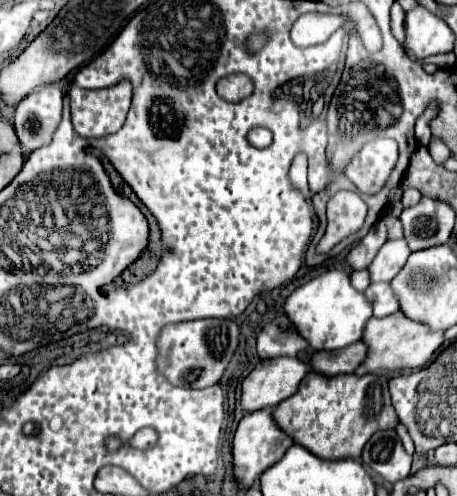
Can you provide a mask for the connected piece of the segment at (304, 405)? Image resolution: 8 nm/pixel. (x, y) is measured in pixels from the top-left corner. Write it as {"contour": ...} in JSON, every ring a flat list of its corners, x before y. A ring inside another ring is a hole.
{"contour":[[309,372,301,380,299,390,293,396,273,408,273,420,295,444,305,446,309,452,325,460,359,460,365,442,377,432,377,428,395,428,399,422,391,406,385,376,341,374,325,378,315,372]]}

